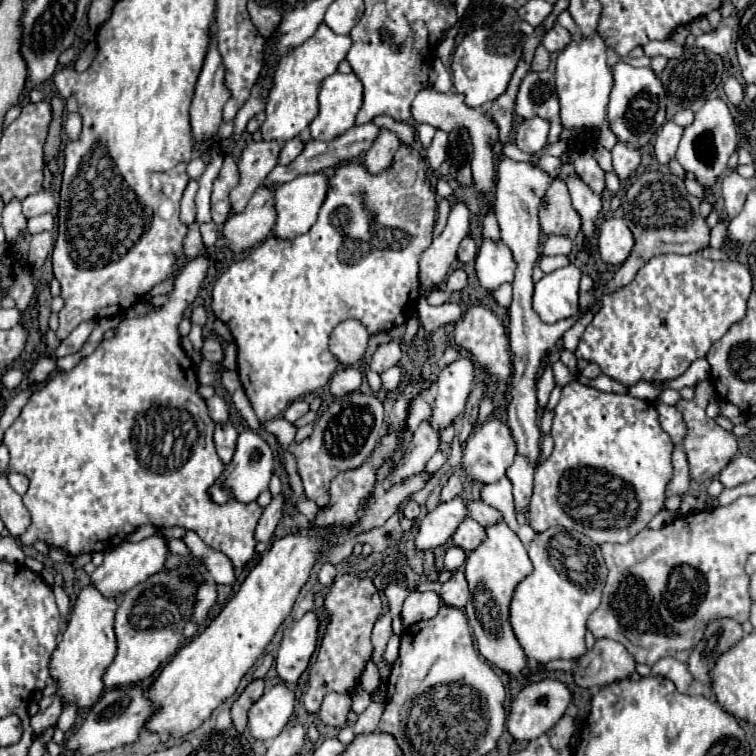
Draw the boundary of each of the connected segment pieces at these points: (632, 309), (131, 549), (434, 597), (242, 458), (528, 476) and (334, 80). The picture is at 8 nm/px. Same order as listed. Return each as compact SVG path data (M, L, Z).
M661 254L653 256L637 272L631 284L601 296L601 306L585 328L575 350L577 358L599 364L601 372L623 386L633 386L639 380L667 382L681 376L693 360L705 358L713 342L717 342L731 324L739 322L747 312L747 298L751 294L751 274L737 260L713 262L695 254Z
M149 536L141 542L129 542L125 540L121 546L117 546L115 550L105 552L105 562L91 574L91 584L105 596L105 598L117 598L119 592L127 592L133 586L145 582L149 576L157 574L163 564L165 564L165 556L167 556L167 540L159 538L159 536Z
M411 592L401 608L401 624L409 628L421 620L435 618L441 598L437 592Z
M245 430L237 438L237 448L233 454L233 460L225 466L223 474L215 480L215 484L209 488L209 498L215 504L225 504L229 500L237 502L253 502L261 492L269 488L269 480L273 476L273 466L275 466L275 456L269 444L253 430Z
M517 454L513 464L507 468L505 476L513 484L515 508L519 512L527 512L527 502L531 500L531 490L533 490L533 472L535 472L535 466L523 454Z
M333 72L321 82L319 112L309 124L313 140L335 138L355 126L355 116L363 104L363 84L355 74Z

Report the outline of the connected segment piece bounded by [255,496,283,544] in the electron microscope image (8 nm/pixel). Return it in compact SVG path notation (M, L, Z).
M277 496L271 500L271 504L263 510L261 518L259 518L259 524L255 528L255 540L257 542L269 542L273 538L273 532L275 532L275 526L281 518L281 508L283 508L283 498Z

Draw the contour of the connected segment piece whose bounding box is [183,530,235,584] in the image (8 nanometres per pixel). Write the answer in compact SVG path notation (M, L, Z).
M185 532L183 536L183 542L187 544L187 548L191 550L191 554L195 558L199 558L201 562L205 562L207 570L211 572L213 580L217 584L233 584L235 582L235 570L233 570L233 564L231 560L219 552L219 550L213 550L211 546L207 546L195 532Z

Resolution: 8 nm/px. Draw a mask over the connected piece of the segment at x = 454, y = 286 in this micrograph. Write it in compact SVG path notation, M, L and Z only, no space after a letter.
M453 270L451 274L449 274L449 278L447 278L447 282L445 282L445 288L447 288L447 292L459 292L459 290L463 290L467 286L467 274L465 274L465 270Z

